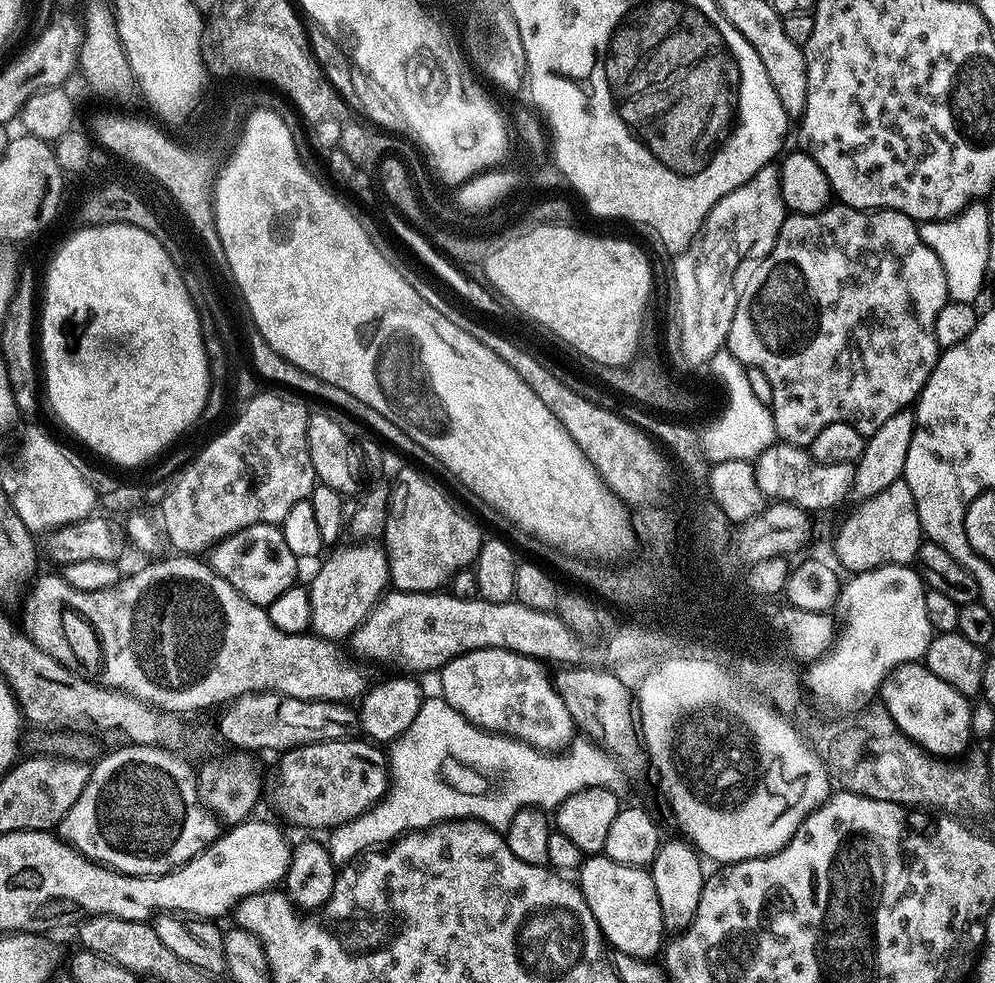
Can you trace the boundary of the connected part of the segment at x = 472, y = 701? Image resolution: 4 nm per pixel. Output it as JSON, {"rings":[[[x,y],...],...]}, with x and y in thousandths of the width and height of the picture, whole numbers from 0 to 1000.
{"rings":[[[485,659],[458,667],[441,681],[444,710],[456,722],[469,730],[471,737],[495,747],[506,747],[532,757],[534,761],[547,767],[559,767],[570,762],[576,756],[577,738],[569,715],[559,704],[559,697],[554,687],[547,685],[548,677],[542,670],[526,667],[508,659]]]}

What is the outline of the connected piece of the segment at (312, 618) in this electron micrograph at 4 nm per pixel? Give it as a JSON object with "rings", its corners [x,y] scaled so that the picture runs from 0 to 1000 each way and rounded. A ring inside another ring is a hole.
{"rings":[[[366,551],[366,552],[363,552],[361,555],[354,555],[354,556],[358,556],[358,557],[346,557],[343,560],[343,562],[336,563],[335,566],[332,567],[331,570],[328,571],[327,574],[324,575],[323,578],[319,580],[318,587],[315,588],[314,594],[311,593],[309,595],[310,607],[312,608],[311,636],[312,636],[313,642],[317,644],[317,646],[324,648],[326,651],[333,651],[335,653],[341,653],[341,651],[344,650],[345,647],[346,647],[346,650],[348,648],[351,648],[355,640],[359,639],[360,636],[363,633],[365,633],[368,626],[368,621],[373,619],[374,615],[377,614],[378,611],[381,610],[382,607],[386,605],[388,599],[391,597],[391,594],[392,594],[388,563],[385,556],[383,556],[381,552]]]}

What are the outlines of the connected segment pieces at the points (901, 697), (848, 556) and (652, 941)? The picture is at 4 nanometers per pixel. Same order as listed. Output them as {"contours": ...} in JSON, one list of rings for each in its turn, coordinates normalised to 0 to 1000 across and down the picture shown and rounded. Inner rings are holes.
{"contours":[[[[928,673],[904,675],[897,680],[884,696],[882,712],[905,745],[939,769],[961,771],[974,762],[973,752],[977,749],[974,709],[959,702],[955,694],[947,694],[947,690],[943,690],[943,686],[939,686]]],[[[903,487],[896,493],[878,503],[872,508],[865,508],[864,514],[853,523],[840,545],[840,566],[844,569],[843,577],[849,578],[852,584],[873,582],[875,578],[884,578],[888,574],[916,575],[922,569],[927,552],[927,542],[923,531],[923,519],[919,515],[919,503],[909,487]]],[[[595,869],[581,884],[581,898],[583,908],[589,914],[589,922],[593,922],[603,948],[618,967],[645,977],[658,974],[664,967],[669,956],[669,942],[665,938],[661,905],[657,905],[657,893],[650,882],[629,881],[625,877],[617,877],[609,870]]]]}

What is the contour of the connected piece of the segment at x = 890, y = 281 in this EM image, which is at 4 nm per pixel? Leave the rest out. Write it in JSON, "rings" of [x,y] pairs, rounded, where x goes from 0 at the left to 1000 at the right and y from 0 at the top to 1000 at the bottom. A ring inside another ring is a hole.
{"rings":[[[843,205],[813,220],[792,218],[788,221],[788,229],[778,246],[777,253],[772,260],[762,266],[759,272],[760,274],[753,279],[752,286],[747,286],[744,293],[744,302],[741,314],[738,316],[730,354],[749,375],[761,374],[772,386],[772,395],[776,398],[774,414],[778,433],[781,445],[787,451],[801,454],[815,453],[822,437],[838,429],[853,431],[864,439],[865,444],[872,446],[895,422],[920,412],[925,398],[939,376],[941,367],[945,365],[947,355],[939,344],[939,323],[943,323],[943,317],[954,306],[947,267],[943,267],[943,258],[939,258],[939,254],[935,254],[935,250],[927,246],[922,225],[916,224],[911,218],[899,216],[896,212],[869,214],[854,212]]]}

